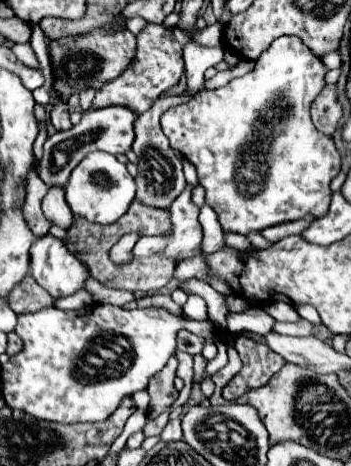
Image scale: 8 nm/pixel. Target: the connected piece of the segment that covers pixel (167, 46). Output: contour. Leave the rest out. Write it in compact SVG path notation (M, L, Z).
M147 23L141 33L137 33L137 53L133 57L133 63L111 83L103 85L93 101L93 107L103 105L127 105L129 109L135 109L137 113L147 111L153 101L173 87L179 77L185 71L183 65L183 53L181 47L191 39L191 33L179 29L179 27L165 27L165 25L151 25Z

